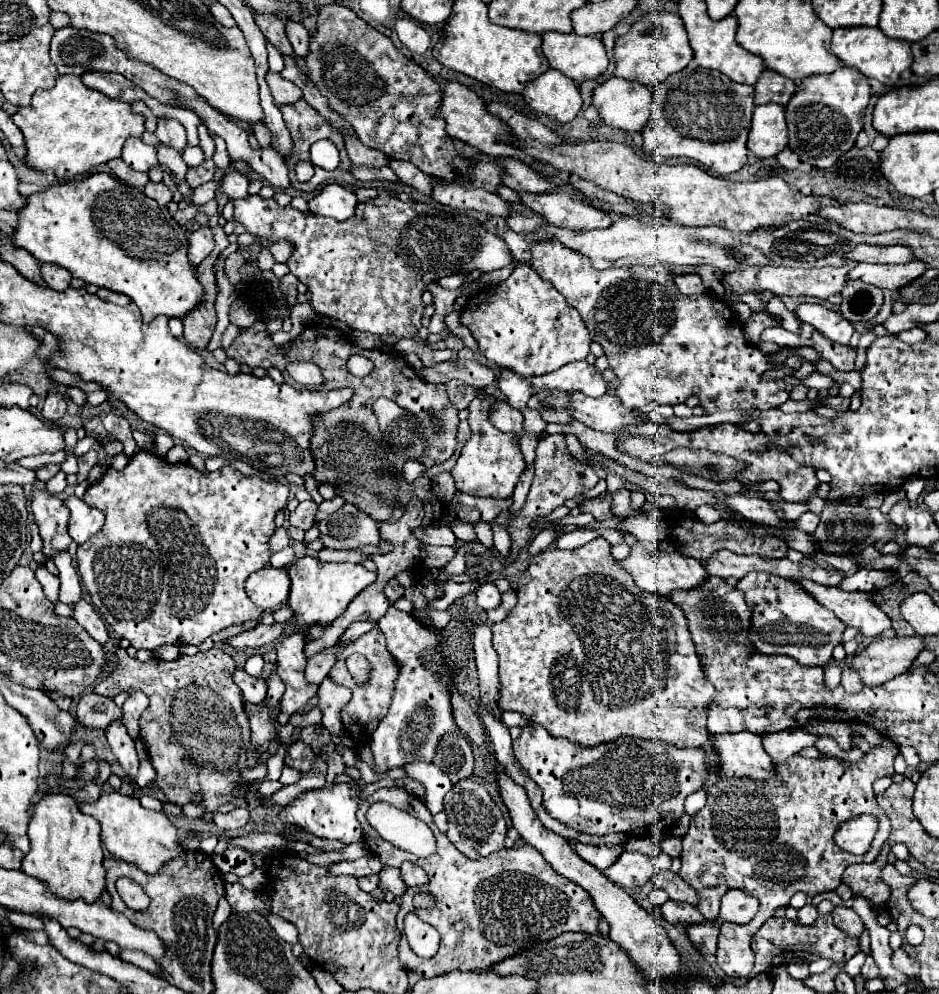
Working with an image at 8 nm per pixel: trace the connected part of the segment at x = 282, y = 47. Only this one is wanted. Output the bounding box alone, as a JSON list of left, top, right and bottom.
[255,18,293,56]

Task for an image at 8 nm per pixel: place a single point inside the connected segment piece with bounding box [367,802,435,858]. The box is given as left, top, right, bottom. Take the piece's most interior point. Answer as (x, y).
(396, 826)

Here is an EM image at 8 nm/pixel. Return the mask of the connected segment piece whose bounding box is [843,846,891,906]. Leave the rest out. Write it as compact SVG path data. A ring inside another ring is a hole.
M883 846L881 856L873 864L853 864L843 874L843 884L847 884L853 894L867 898L871 904L883 906L891 896L891 886L881 880L881 868L887 862L889 850Z

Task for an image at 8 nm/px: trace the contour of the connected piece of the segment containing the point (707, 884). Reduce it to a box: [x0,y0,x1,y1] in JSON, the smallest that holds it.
[679,738,897,978]

